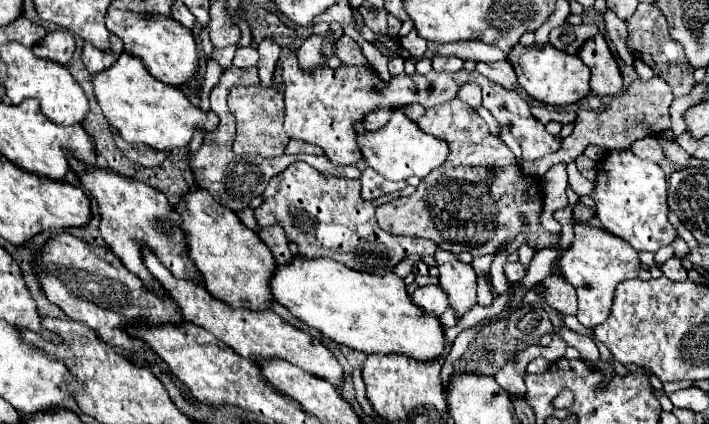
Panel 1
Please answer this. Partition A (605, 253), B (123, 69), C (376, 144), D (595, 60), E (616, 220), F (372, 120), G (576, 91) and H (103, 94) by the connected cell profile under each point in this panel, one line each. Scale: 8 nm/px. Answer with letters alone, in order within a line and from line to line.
A
B H
C
D
E
F
G

